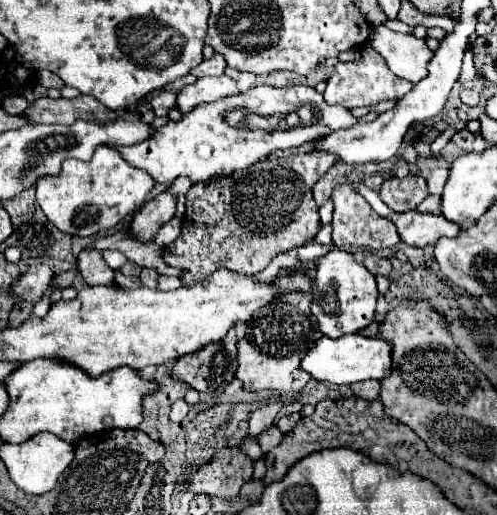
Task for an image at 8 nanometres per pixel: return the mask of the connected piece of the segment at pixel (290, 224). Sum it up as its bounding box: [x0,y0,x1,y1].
[165,153,337,285]

